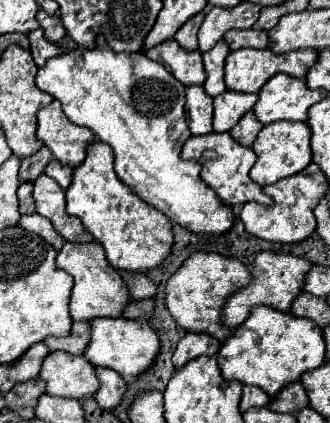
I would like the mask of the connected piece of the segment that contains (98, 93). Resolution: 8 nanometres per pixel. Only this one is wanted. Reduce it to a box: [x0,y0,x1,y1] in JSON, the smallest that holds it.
[37,36,235,234]

